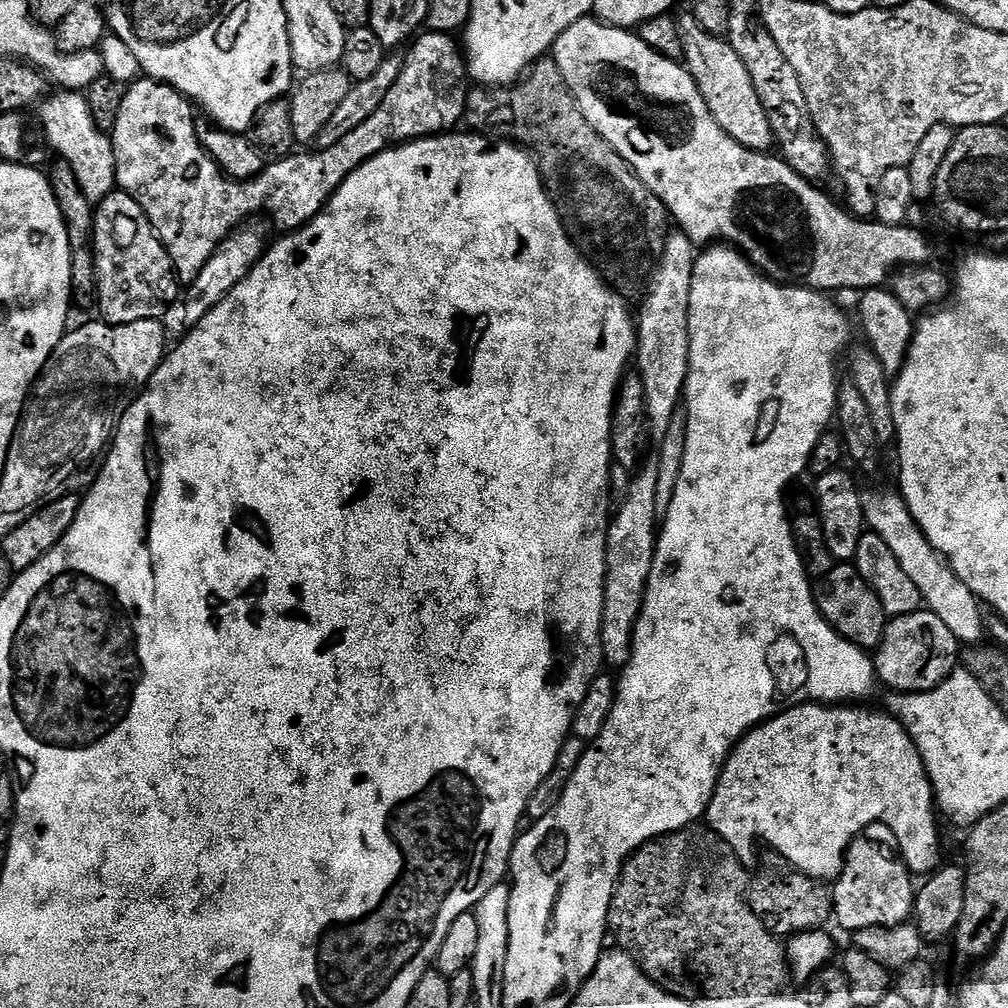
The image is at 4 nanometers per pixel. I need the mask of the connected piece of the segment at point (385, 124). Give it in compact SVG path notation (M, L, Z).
M421 31L411 41L407 49L408 57L403 57L398 80L394 82L394 86L390 86L386 98L382 98L382 106L378 106L378 110L374 110L374 114L370 114L366 122L354 126L354 130L350 130L346 138L338 138L334 146L320 148L315 150L316 152L304 150L301 156L293 154L283 160L269 163L261 170L259 176L249 180L232 180L225 176L220 167L204 153L202 138L196 132L198 120L197 117L192 117L194 108L188 97L158 80L137 79L124 92L124 101L118 110L118 122L110 133L119 191L130 194L130 198L134 198L138 206L142 206L146 218L152 223L153 230L170 254L176 279L181 285L190 285L194 278L198 278L198 274L202 274L202 266L210 262L221 242L241 227L247 221L244 220L247 216L268 207L269 214L278 223L285 224L285 229L303 228L324 210L328 199L336 193L338 186L342 186L349 174L367 160L373 160L378 153L386 152L393 146L406 144L409 140L422 140L426 136L451 133L455 129L452 127L463 121L466 98L470 91L465 53L461 45L452 40L455 39L447 32Z

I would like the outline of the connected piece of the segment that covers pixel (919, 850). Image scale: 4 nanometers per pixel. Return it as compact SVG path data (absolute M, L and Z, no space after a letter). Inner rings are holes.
M809 702L789 706L777 716L769 716L763 724L756 725L736 743L735 748L728 753L728 761L724 763L724 769L720 771L720 777L716 783L716 789L712 795L712 801L706 813L707 827L718 833L721 838L734 850L734 854L745 866L752 866L756 856L752 851L756 848L756 840L765 840L776 852L781 852L789 860L791 867L797 872L802 872L806 876L812 876L815 880L825 882L835 881L844 868L844 856L848 853L848 847L857 836L867 833L871 824L884 823L894 835L900 839L898 852L909 872L913 874L931 874L941 867L940 860L940 828L936 825L938 817L938 805L932 790L932 783L928 777L926 766L916 749L916 743L910 738L910 734L902 727L900 721L895 716L884 712L871 712L864 706L829 706L819 702Z

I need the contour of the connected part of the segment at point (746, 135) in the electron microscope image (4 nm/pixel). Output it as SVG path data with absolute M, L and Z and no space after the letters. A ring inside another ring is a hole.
M684 10L678 16L678 23L684 51L682 63L694 78L714 122L718 122L724 133L734 138L734 142L738 142L743 148L748 148L751 152L771 153L774 137L770 130L768 112L762 106L762 98L758 98L758 90L754 90L754 78L750 78L750 70L746 70L734 46L730 46L724 36L715 36L702 30L691 11Z

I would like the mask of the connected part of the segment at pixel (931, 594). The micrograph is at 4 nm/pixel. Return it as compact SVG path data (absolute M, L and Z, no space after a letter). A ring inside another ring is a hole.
M899 491L876 492L872 497L869 495L864 501L864 519L867 527L876 532L878 538L886 542L886 546L890 546L894 558L898 558L898 563L902 565L902 570L906 570L906 575L912 579L914 586L918 586L918 594L922 594L924 599L923 607L938 614L938 618L942 618L942 623L950 629L950 634L954 634L954 638L961 645L979 645L983 641L980 639L985 639L986 636L980 612L981 601L976 599L970 586L963 584L958 574L954 574L954 570L940 552L934 550L926 534L922 534L918 522L914 522Z

